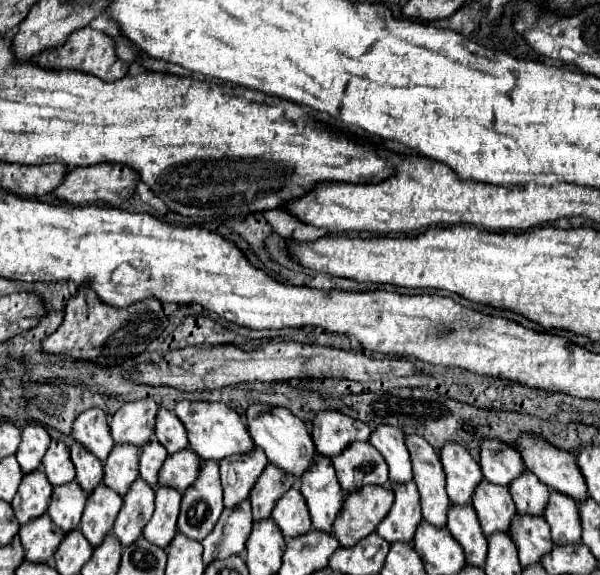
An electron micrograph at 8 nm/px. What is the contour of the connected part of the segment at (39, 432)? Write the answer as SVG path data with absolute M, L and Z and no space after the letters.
M28 424L22 430L22 442L16 450L16 460L24 474L30 474L40 468L48 444L50 444L50 436L40 424Z

